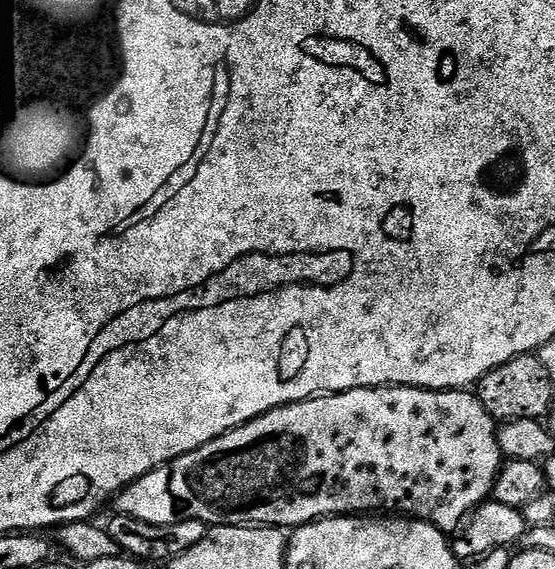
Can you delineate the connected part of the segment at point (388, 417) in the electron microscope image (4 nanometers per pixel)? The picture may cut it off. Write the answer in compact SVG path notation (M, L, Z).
M384 385L380 389L349 389L343 393L327 393L312 397L308 401L296 401L292 405L282 405L279 409L273 409L271 413L265 413L263 417L256 418L255 421L244 423L240 427L236 427L232 431L228 431L224 435L220 435L215 441L208 442L204 447L200 447L191 453L185 453L183 457L177 457L175 461L170 461L167 465L156 467L152 471L148 471L148 475L144 475L140 479L136 479L128 487L124 487L118 493L118 496L113 498L112 509L115 514L123 517L131 517L132 519L140 519L144 523L156 523L157 525L171 525L177 521L204 521L207 526L213 527L216 525L252 525L255 527L297 527L306 525L309 521L316 521L323 517L340 517L343 515L374 515L381 511L386 515L405 515L411 519L426 521L430 525L434 525L437 529L443 531L457 530L469 518L470 514L487 500L493 494L494 480L498 477L498 470L502 468L504 458L500 447L498 446L498 430L496 428L495 418L490 416L490 412L479 403L477 396L470 391L459 391L456 389L417 389L411 385Z

